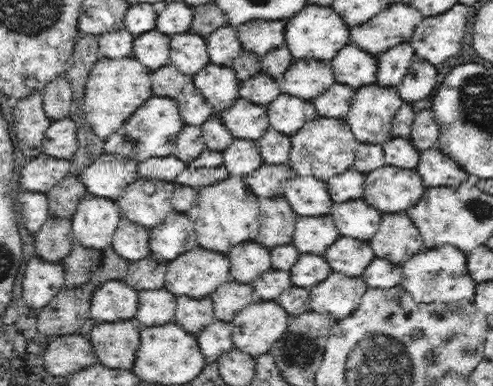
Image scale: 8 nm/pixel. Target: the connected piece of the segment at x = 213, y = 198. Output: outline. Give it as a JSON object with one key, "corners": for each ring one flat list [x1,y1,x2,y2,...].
{"corners":[[229,174,225,179,210,186,200,187,196,202,186,213,189,219,194,221,194,230,200,246,218,250,218,252,228,252,230,250,228,246,254,240,254,234,258,234,258,228,260,228,258,202,260,201,257,196,248,189,242,176]]}

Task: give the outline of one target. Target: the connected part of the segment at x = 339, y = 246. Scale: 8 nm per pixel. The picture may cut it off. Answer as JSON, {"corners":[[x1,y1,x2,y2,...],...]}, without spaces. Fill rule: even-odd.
{"corners":[[341,235,323,254,331,270,350,277,359,277,374,260,375,254,367,241]]}

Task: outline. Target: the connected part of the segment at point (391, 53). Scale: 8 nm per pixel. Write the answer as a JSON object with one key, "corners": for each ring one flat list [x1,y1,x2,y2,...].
{"corners":[[411,42,397,44,377,56,376,84,382,86,398,86,408,74,415,57]]}

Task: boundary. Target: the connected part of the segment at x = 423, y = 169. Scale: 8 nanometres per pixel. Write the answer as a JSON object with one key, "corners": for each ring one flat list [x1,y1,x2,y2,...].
{"corners":[[437,147,427,148,420,153,416,169,427,188,459,184,469,177,454,159,446,157]]}

